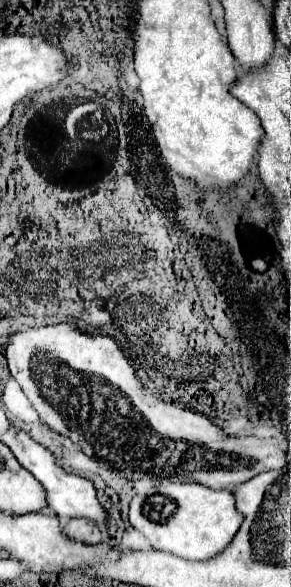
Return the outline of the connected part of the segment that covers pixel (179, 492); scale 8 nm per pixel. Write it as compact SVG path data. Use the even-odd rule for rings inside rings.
M170 483L166 485L164 493L158 493L154 489L138 493L130 501L128 519L130 525L138 529L154 549L162 549L182 559L194 561L210 559L212 555L222 551L232 541L236 529L242 523L242 515L236 511L234 495L230 491L204 487L200 483ZM170 503L174 505L174 509L166 511L166 505L170 509Z

